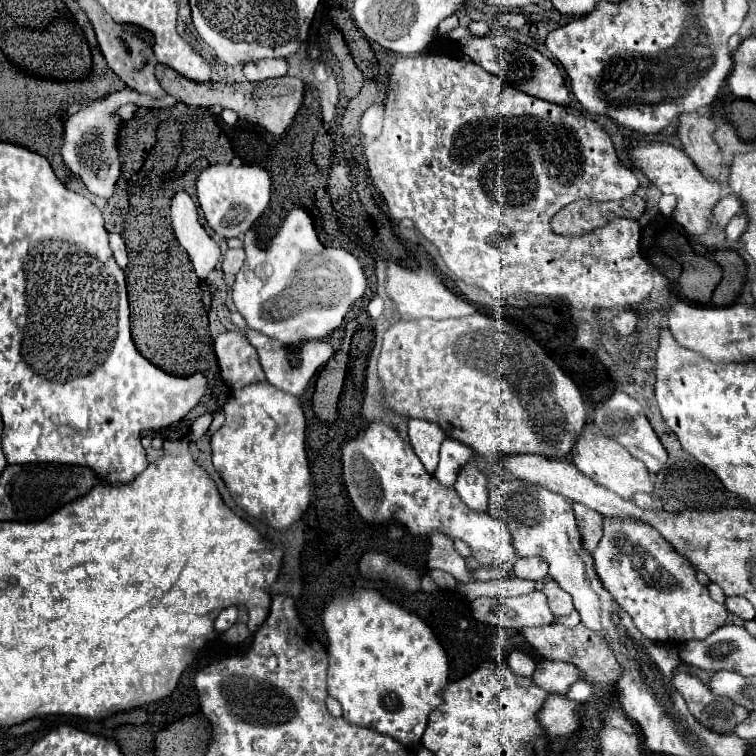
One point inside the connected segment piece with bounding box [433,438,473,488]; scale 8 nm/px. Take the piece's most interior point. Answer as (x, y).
(454, 454)

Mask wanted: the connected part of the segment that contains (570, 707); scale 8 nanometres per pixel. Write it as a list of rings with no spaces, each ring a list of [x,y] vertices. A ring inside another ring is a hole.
[[[551,694],[539,712],[539,724],[549,736],[567,736],[579,726],[577,710],[579,706],[575,702],[565,696]]]

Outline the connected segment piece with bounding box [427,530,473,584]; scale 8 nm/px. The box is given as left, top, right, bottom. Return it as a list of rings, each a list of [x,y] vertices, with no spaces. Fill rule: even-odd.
[[[433,530],[433,532],[429,534],[427,566],[449,572],[451,576],[455,576],[455,580],[457,580],[459,584],[473,582],[473,580],[469,578],[469,572],[467,572],[467,566],[465,566],[463,556],[457,554],[457,550],[455,550],[455,546],[453,546],[453,540],[447,538],[447,536],[445,536],[443,532],[439,532],[439,530]]]

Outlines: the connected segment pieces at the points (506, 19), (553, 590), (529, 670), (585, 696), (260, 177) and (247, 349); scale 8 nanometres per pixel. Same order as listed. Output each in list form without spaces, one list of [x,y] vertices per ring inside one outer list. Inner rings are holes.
[[[519,9],[509,11],[507,14],[499,14],[497,20],[508,29],[520,29],[527,22],[527,16]]]
[[[547,580],[543,584],[543,594],[547,596],[547,602],[549,602],[549,608],[551,612],[555,614],[555,618],[561,618],[561,616],[567,616],[573,612],[573,602],[571,602],[571,596],[559,588],[559,584],[555,580]]]
[[[521,650],[511,652],[511,656],[509,656],[509,666],[511,666],[511,670],[513,670],[515,674],[519,674],[519,676],[531,676],[531,674],[535,672],[535,662],[533,662],[533,658],[531,658],[529,654],[521,652]]]
[[[577,681],[568,690],[567,697],[573,701],[585,703],[593,695],[590,686],[584,681]]]
[[[215,164],[207,166],[197,178],[197,200],[207,224],[223,238],[241,238],[263,214],[271,198],[271,178],[259,166]]]
[[[239,330],[221,332],[215,338],[215,356],[219,362],[221,378],[231,390],[239,390],[247,384],[265,380],[259,354]]]

